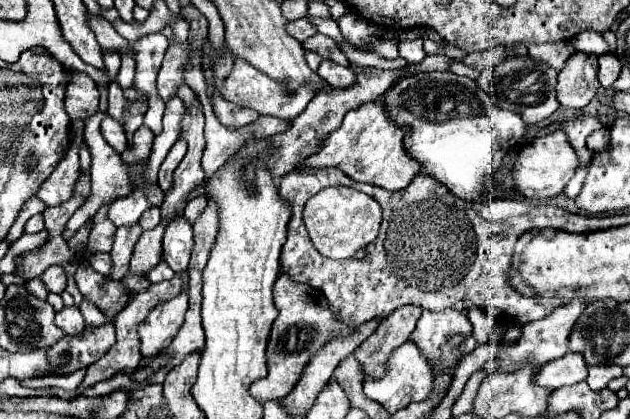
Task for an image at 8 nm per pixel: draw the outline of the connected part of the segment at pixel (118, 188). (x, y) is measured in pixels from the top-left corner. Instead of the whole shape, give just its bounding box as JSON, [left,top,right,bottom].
[63,111,132,241]

